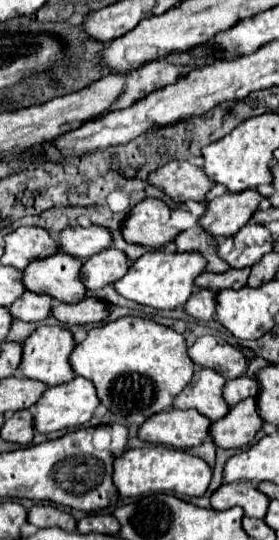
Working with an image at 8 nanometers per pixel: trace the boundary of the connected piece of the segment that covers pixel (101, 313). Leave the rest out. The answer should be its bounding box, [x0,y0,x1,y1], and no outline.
[50,299,108,325]

